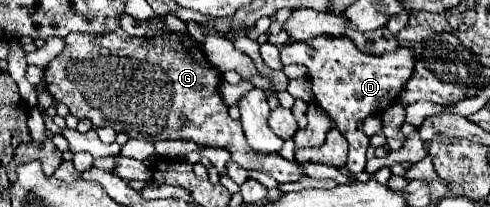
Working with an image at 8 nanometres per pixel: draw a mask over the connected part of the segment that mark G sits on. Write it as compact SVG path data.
M122 30L108 32L104 36L90 34L70 34L64 38L64 50L48 64L44 72L44 86L52 98L66 104L70 112L80 120L88 118L94 128L110 126L116 132L124 132L128 138L160 142L160 140L192 140L202 146L226 148L232 160L246 170L258 170L270 174L276 182L296 182L302 178L298 164L284 160L278 153L254 152L244 138L242 124L228 116L228 108L218 94L218 84L222 82L220 72L206 60L204 52L190 40L188 34L174 34L172 40L164 38L136 38Z

